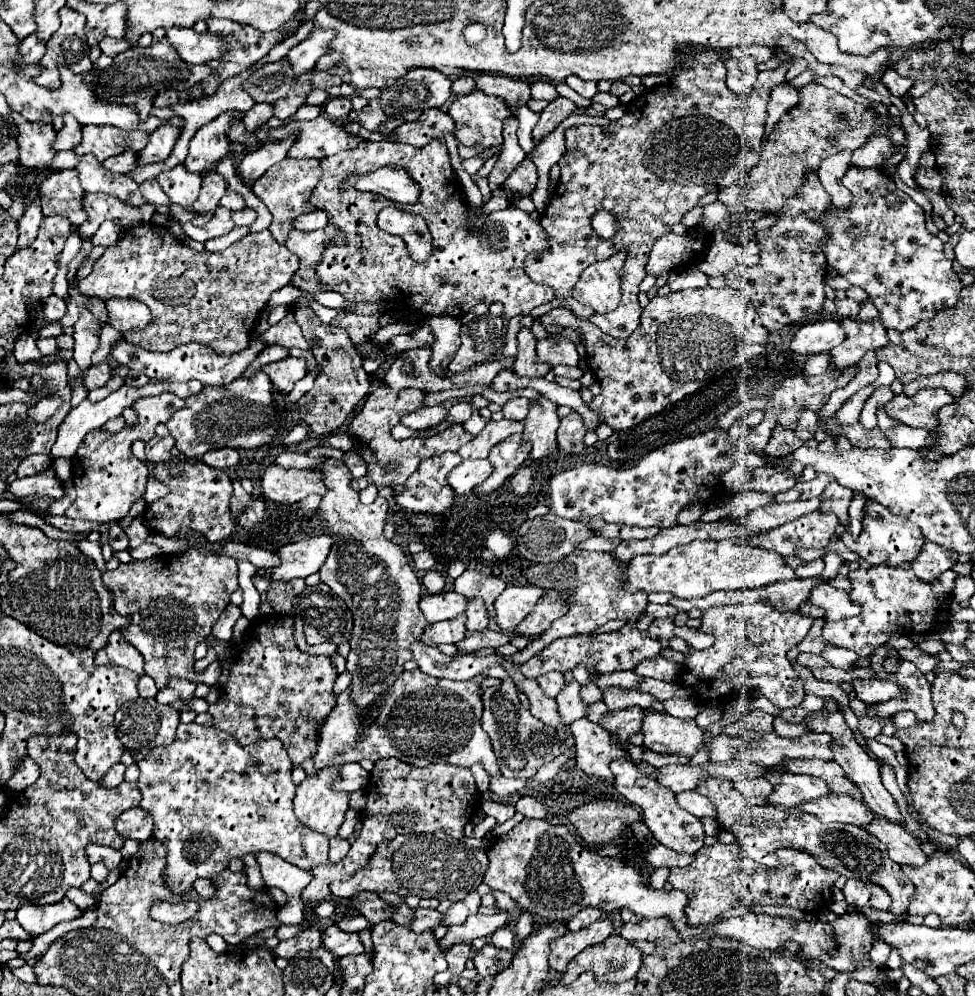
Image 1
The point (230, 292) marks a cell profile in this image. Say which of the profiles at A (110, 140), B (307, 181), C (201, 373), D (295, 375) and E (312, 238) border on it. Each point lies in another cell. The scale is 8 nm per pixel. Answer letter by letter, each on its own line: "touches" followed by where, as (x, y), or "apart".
A: apart
B: touches (274, 238)
C: touches (190, 342)
D: apart
E: touches (293, 254)

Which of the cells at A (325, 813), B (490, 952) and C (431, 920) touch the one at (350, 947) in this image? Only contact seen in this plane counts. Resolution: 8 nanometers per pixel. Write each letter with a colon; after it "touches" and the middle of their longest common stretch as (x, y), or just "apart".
A: apart
B: apart
C: apart

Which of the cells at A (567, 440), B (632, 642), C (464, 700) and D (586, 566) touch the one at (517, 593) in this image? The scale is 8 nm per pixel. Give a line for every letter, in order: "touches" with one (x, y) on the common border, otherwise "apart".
A: apart
B: apart
C: apart
D: touches (537, 585)

